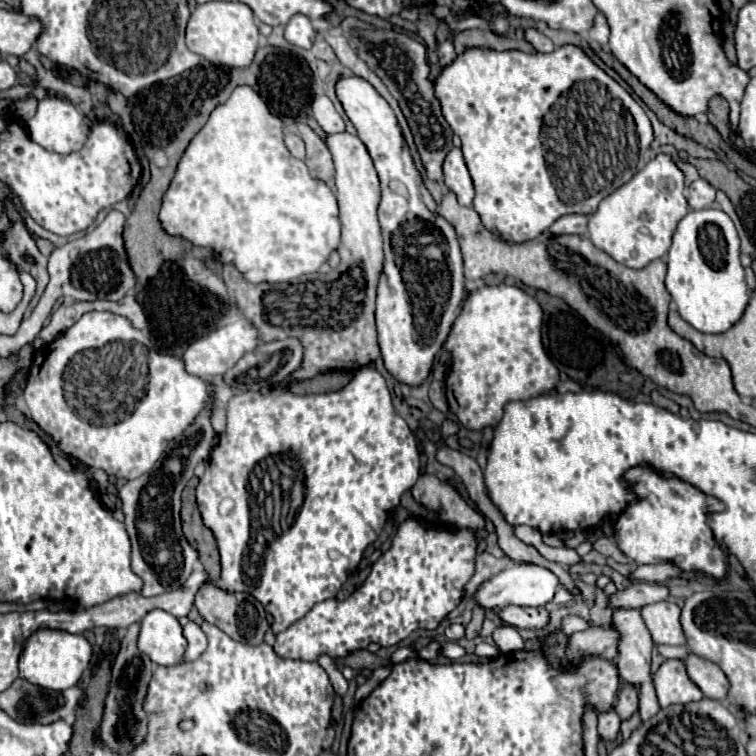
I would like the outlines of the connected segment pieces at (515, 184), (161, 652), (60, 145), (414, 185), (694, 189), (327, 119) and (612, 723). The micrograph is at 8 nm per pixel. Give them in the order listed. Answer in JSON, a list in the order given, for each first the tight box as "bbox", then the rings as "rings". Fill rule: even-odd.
[{"bbox":[434,44,652,242],"rings":[[[564,44],[558,46],[556,50],[548,52],[548,54],[526,54],[520,50],[492,50],[492,48],[466,48],[462,54],[456,56],[456,60],[452,64],[448,64],[438,78],[434,80],[434,96],[440,100],[442,106],[442,114],[446,118],[446,122],[450,124],[452,132],[460,136],[462,140],[462,154],[468,166],[468,172],[472,176],[474,182],[474,210],[478,212],[482,224],[494,232],[498,238],[506,240],[506,242],[526,242],[526,240],[534,240],[536,236],[540,236],[546,228],[550,228],[560,216],[566,214],[586,214],[590,216],[600,200],[604,200],[608,194],[612,194],[616,188],[620,188],[622,184],[626,184],[632,174],[636,174],[640,170],[640,160],[642,154],[646,150],[650,150],[652,144],[652,130],[650,134],[644,136],[644,132],[638,126],[650,126],[650,120],[646,116],[646,112],[640,108],[640,104],[614,80],[610,78],[600,66],[596,66],[580,46],[574,44]]]},{"bbox":[138,610,186,666],"rings":[[[152,610],[140,622],[138,648],[160,666],[180,664],[182,652],[186,650],[182,626],[172,614],[164,610]]]},{"bbox":[26,96,92,154],"rings":[[[52,96],[52,98],[44,98],[44,100],[38,102],[36,116],[30,118],[26,122],[26,126],[28,126],[30,138],[36,144],[40,144],[42,148],[46,148],[50,152],[58,152],[58,154],[72,154],[72,152],[76,152],[76,150],[80,150],[84,146],[92,122],[68,98]]]},{"bbox":[336,76,466,386],"rings":[[[356,76],[340,78],[336,94],[346,116],[358,130],[360,140],[366,144],[382,182],[378,218],[384,236],[386,262],[376,300],[376,328],[382,360],[386,370],[398,382],[420,386],[428,378],[434,356],[442,348],[466,298],[458,238],[454,226],[436,214],[436,202],[422,184],[420,172],[414,166],[388,102],[366,80]],[[416,218],[428,224],[436,224],[438,220],[438,234],[408,234],[408,222]]]},{"bbox":[686,178,716,210],"rings":[[[702,178],[694,180],[688,188],[686,188],[686,200],[688,200],[688,206],[692,210],[702,210],[702,208],[710,208],[710,204],[714,202],[714,196],[716,196],[716,190]]]},{"bbox":[312,96,344,132],"rings":[[[316,96],[312,100],[312,112],[324,132],[342,132],[344,120],[336,120],[336,108],[328,96]]]},{"bbox":[598,708,620,740],"rings":[[[614,708],[598,714],[598,734],[600,734],[600,738],[614,740],[618,730],[620,730],[620,716],[616,714]]]}]

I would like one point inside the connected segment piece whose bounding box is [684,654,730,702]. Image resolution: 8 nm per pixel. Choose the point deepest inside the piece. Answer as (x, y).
(708, 676)

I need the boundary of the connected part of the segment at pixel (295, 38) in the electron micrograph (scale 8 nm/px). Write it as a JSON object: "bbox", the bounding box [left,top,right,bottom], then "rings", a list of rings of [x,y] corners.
{"bbox":[284,14,316,48],"rings":[[[294,14],[294,16],[290,18],[290,22],[286,24],[286,28],[284,28],[284,36],[286,36],[286,40],[292,42],[294,46],[312,48],[314,38],[316,38],[316,32],[314,32],[314,28],[312,28],[310,18],[306,18],[304,14]]]}

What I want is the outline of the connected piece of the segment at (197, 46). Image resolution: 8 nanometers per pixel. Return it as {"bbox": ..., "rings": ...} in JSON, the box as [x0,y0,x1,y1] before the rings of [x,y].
{"bbox":[186,2,258,68],"rings":[[[206,2],[198,4],[186,26],[186,46],[214,64],[234,68],[250,66],[258,48],[258,26],[250,8],[242,2]]]}

